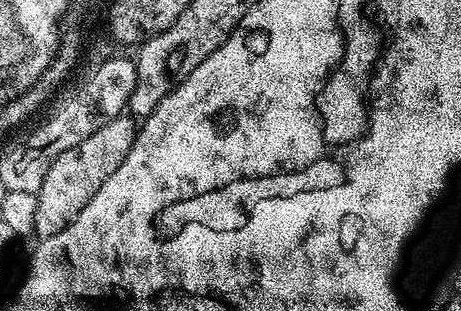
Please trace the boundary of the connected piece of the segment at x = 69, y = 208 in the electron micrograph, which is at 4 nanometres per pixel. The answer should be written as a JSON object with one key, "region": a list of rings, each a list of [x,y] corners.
{"region":[[[124,115],[93,131],[93,135],[85,139],[85,143],[69,147],[69,151],[53,159],[53,167],[45,171],[45,179],[39,192],[35,194],[37,211],[33,233],[36,238],[57,235],[57,231],[64,229],[78,215],[81,207],[85,207],[85,203],[93,199],[101,183],[105,183],[105,179],[109,179],[109,175],[113,175],[113,171],[121,167],[125,155],[129,155],[133,147],[136,132],[136,122],[130,116]]]}

